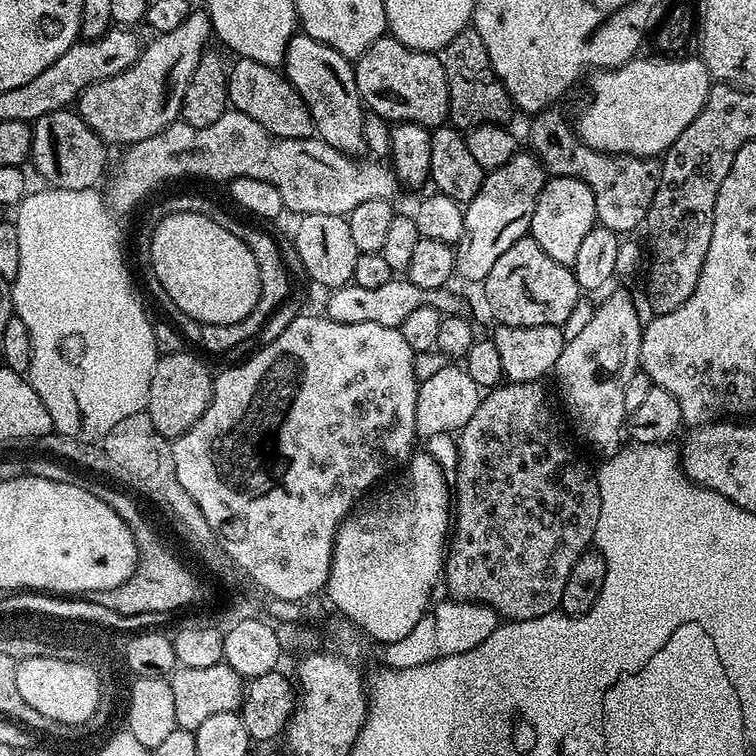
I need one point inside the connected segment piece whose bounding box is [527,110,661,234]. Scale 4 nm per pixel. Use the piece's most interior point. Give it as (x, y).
(624, 186)

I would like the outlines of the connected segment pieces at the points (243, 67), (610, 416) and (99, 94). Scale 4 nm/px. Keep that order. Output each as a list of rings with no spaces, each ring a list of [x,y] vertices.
[[[237,59],[235,63],[236,65],[231,65],[228,68],[228,103],[235,111],[246,114],[246,118],[254,118],[254,122],[258,122],[258,126],[262,126],[262,130],[266,130],[278,138],[297,140],[298,138],[316,136],[316,123],[306,106],[306,102],[302,102],[298,90],[288,81],[283,71],[270,66],[262,66],[262,62],[254,62],[253,60]]]
[[[609,291],[601,304],[597,303],[592,309],[592,317],[590,322],[586,322],[585,328],[579,332],[578,338],[567,341],[562,350],[562,354],[558,354],[558,362],[556,363],[554,369],[554,377],[556,376],[556,384],[560,387],[560,400],[564,403],[564,408],[568,411],[568,416],[572,419],[572,424],[574,427],[580,431],[580,436],[588,444],[593,444],[598,451],[601,452],[601,457],[607,458],[613,456],[618,449],[622,447],[622,439],[620,440],[620,435],[623,437],[626,432],[626,417],[628,411],[626,410],[626,385],[630,382],[630,378],[634,378],[634,374],[638,370],[638,365],[640,363],[640,347],[642,346],[642,334],[644,333],[642,327],[642,319],[640,320],[640,312],[636,309],[636,304],[632,301],[632,296],[628,292],[612,292]]]
[[[189,11],[176,32],[153,35],[153,40],[143,45],[140,57],[124,72],[91,84],[80,95],[78,111],[81,119],[104,139],[105,144],[137,144],[160,135],[181,119],[186,86],[190,86],[190,78],[194,78],[194,70],[198,70],[198,62],[209,47],[208,39],[211,41],[214,36],[208,15],[197,12]]]

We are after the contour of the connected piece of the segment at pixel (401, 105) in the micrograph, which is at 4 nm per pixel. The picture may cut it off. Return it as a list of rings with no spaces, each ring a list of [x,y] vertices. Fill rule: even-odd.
[[[386,34],[354,64],[365,109],[389,122],[414,122],[433,129],[448,120],[448,83],[444,61],[437,53],[419,52]]]

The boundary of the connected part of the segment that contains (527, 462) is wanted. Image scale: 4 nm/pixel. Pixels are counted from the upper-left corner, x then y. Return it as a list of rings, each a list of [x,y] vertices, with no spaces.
[[[540,382],[501,383],[491,389],[481,399],[478,410],[470,417],[470,422],[461,428],[456,440],[456,480],[454,476],[454,531],[450,536],[450,545],[446,552],[442,569],[443,587],[448,587],[447,594],[453,601],[486,604],[505,621],[529,620],[542,618],[542,614],[550,614],[559,609],[562,602],[562,590],[566,590],[566,582],[570,578],[570,570],[574,570],[574,562],[583,552],[589,551],[596,539],[598,514],[600,513],[600,491],[596,481],[596,472],[588,469],[588,464],[568,445],[564,432],[560,429],[560,420],[548,401],[548,392]]]

